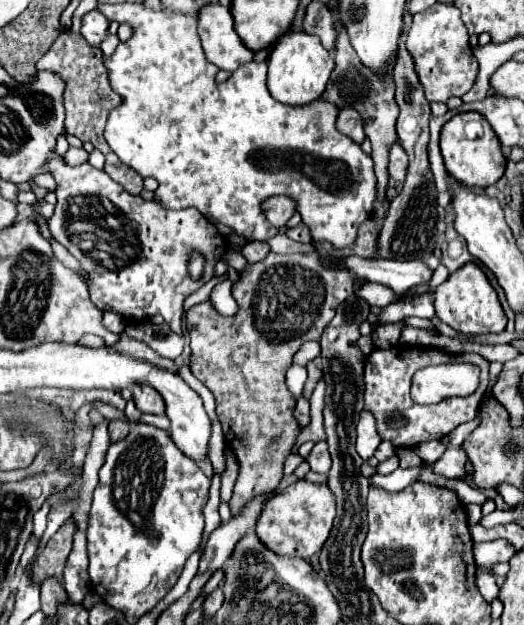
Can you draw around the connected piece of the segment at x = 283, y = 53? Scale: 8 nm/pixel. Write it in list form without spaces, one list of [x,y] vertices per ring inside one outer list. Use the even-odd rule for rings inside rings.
[[[289,32],[285,38],[281,38],[269,52],[267,58],[269,76],[267,76],[267,88],[271,96],[289,106],[303,106],[309,102],[315,102],[325,92],[327,80],[335,68],[335,58],[329,50],[325,50],[317,36],[311,36],[307,32]]]

